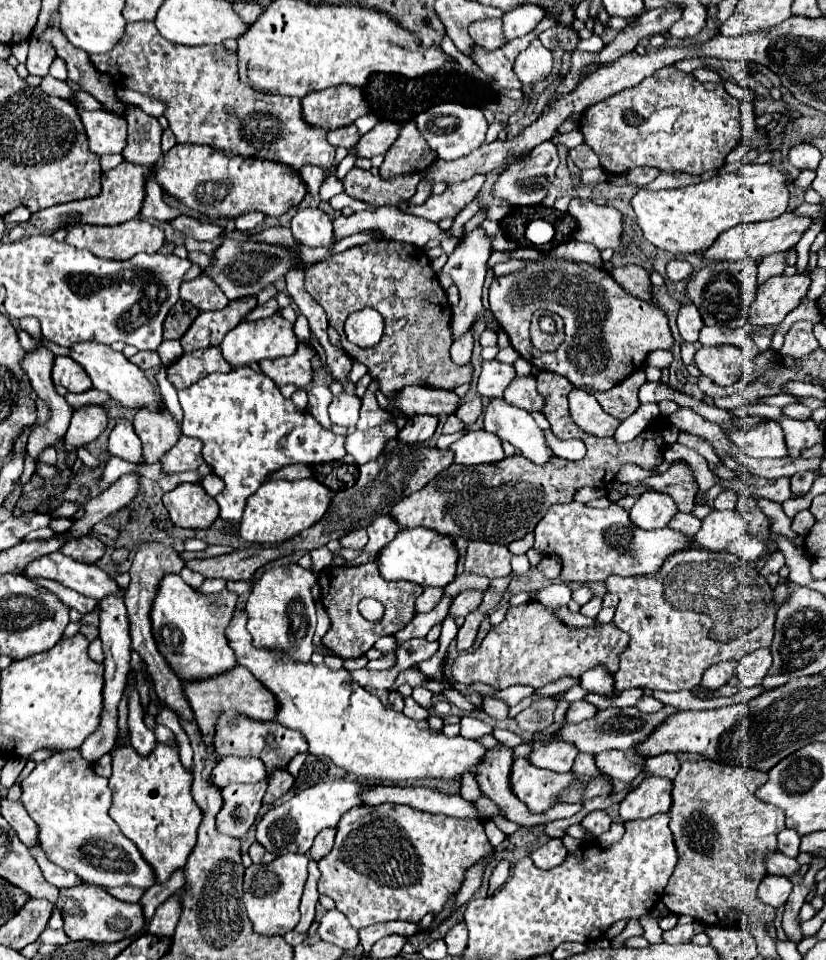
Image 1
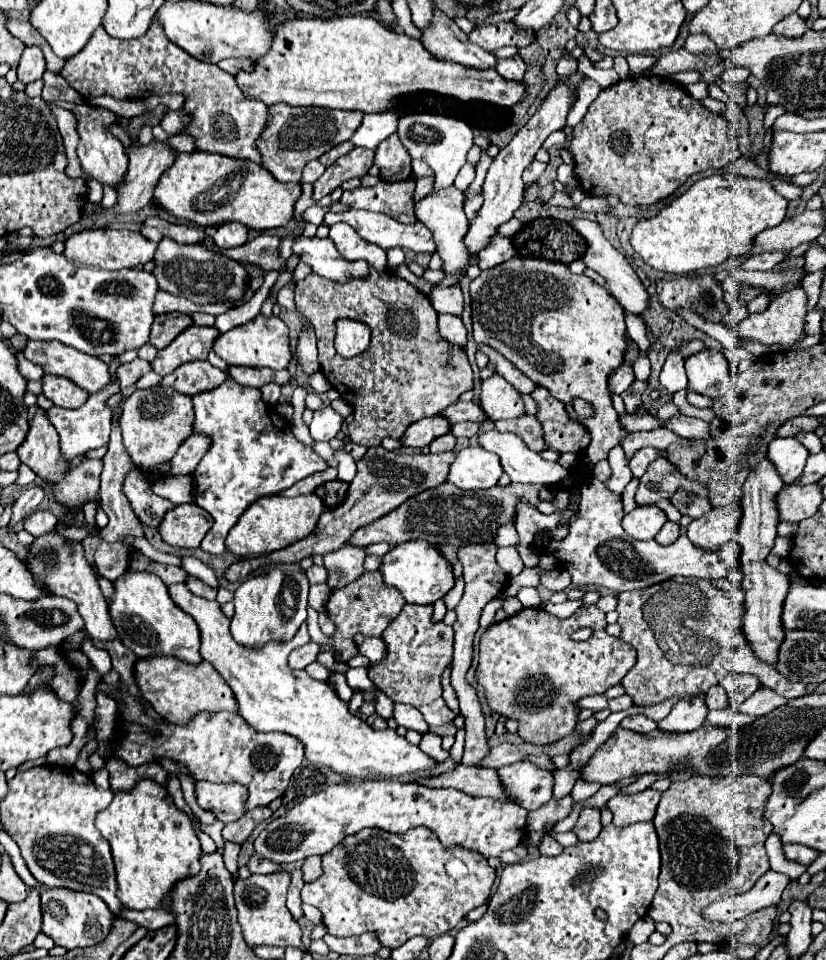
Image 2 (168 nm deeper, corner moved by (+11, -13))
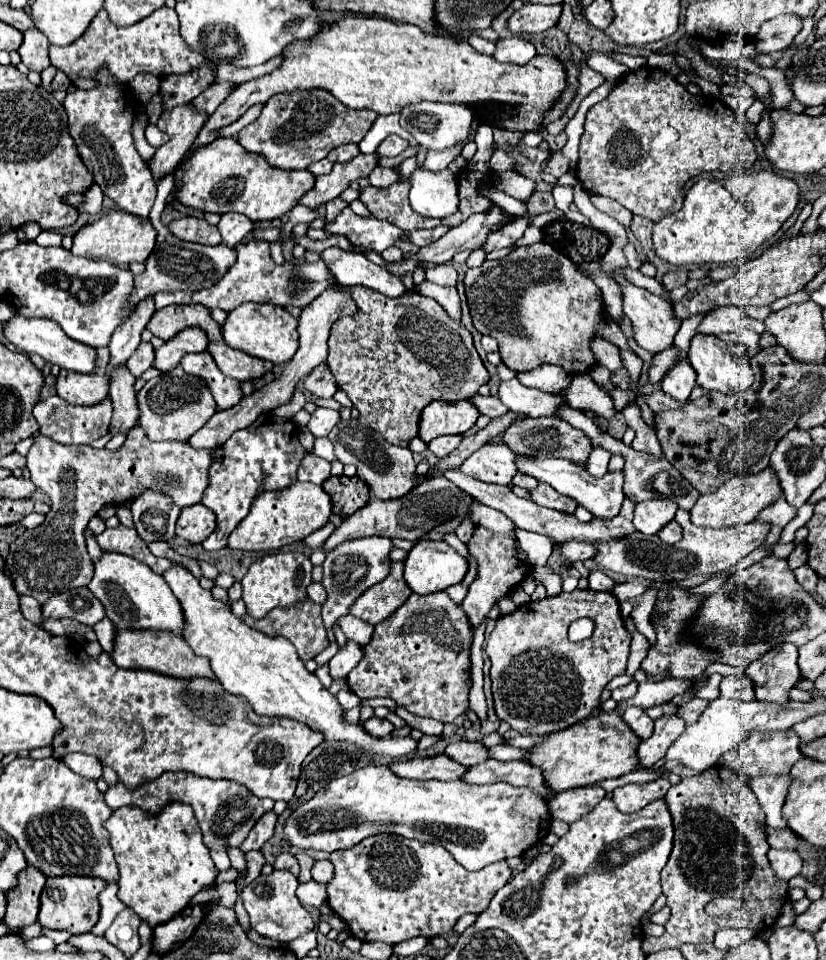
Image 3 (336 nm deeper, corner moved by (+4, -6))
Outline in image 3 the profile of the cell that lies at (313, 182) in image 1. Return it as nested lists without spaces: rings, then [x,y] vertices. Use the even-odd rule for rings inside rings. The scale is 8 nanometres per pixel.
[[[310,90],[310,92],[292,92],[282,96],[272,96],[262,114],[248,124],[238,134],[238,142],[254,154],[260,154],[268,160],[270,166],[280,170],[306,170],[312,162],[322,160],[328,152],[340,144],[360,142],[376,120],[376,112],[371,110],[350,110],[344,104],[338,104],[330,92]]]

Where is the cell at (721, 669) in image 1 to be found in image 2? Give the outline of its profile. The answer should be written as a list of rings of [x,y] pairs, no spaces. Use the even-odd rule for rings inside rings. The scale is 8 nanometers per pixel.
[[[697,695],[689,701],[679,701],[671,709],[671,713],[657,723],[657,729],[665,733],[687,733],[687,731],[699,729],[709,711],[703,699],[705,695]]]

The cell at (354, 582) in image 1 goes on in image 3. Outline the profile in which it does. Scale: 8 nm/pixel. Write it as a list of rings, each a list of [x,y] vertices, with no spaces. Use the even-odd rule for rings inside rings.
[[[392,562],[386,580],[382,580],[382,584],[376,584],[374,588],[368,588],[366,594],[362,594],[350,606],[350,614],[370,624],[378,624],[394,614],[412,594],[408,584],[404,582],[402,568],[402,562]]]

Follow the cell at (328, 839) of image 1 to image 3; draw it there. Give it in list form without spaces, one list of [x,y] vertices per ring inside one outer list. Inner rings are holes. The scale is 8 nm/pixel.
[[[316,860],[312,866],[312,878],[320,884],[326,884],[326,880],[330,880],[330,876],[334,874],[334,866],[330,860]]]

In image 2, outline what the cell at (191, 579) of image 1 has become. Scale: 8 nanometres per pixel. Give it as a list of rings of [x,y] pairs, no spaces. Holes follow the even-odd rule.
[[[183,583],[169,585],[167,589],[171,599],[195,619],[201,633],[201,657],[209,661],[231,687],[241,717],[253,729],[289,733],[303,741],[305,757],[311,763],[327,765],[339,775],[355,779],[401,777],[437,765],[417,745],[411,745],[395,731],[375,731],[357,715],[351,715],[347,703],[343,703],[327,683],[311,679],[305,671],[293,671],[287,665],[287,649],[311,641],[305,623],[291,641],[269,641],[261,649],[243,647],[231,639],[231,619],[223,614],[216,600],[193,595]]]

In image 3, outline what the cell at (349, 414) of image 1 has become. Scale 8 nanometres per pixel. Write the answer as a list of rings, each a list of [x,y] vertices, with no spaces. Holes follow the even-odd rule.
[[[316,408],[316,412],[312,414],[308,428],[310,432],[318,438],[318,436],[328,436],[330,430],[340,422],[340,414],[332,408]]]

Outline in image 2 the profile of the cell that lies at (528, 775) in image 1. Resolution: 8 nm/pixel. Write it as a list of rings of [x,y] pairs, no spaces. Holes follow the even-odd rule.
[[[459,763],[455,769],[443,773],[443,775],[417,779],[417,783],[425,785],[425,787],[453,787],[453,789],[459,789],[467,795],[491,795],[493,799],[509,801],[503,795],[503,789],[499,787],[497,771],[481,769],[481,767],[469,767],[463,763]]]

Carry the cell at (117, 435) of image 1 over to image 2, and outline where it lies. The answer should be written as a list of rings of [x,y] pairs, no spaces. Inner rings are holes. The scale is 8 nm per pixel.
[[[133,469],[131,475],[127,475],[127,483],[123,485],[123,491],[131,503],[133,513],[137,515],[143,527],[159,529],[165,513],[175,507],[171,501],[153,495],[149,483],[143,483],[139,469]]]

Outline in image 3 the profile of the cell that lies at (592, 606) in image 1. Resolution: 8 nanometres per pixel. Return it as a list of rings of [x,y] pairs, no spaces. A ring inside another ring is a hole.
[[[592,570],[588,582],[590,582],[590,588],[592,588],[592,590],[612,592],[612,588],[614,588],[614,580],[608,578],[608,576],[606,576],[604,572],[600,572],[600,570]]]

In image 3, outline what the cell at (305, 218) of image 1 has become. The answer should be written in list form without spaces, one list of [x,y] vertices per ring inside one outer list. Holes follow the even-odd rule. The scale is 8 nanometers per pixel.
[[[330,246],[322,250],[320,256],[324,264],[330,268],[334,280],[338,280],[338,284],[344,284],[344,286],[362,284],[386,296],[400,296],[408,292],[408,288],[404,288],[402,282],[394,274],[370,262],[364,254]]]

